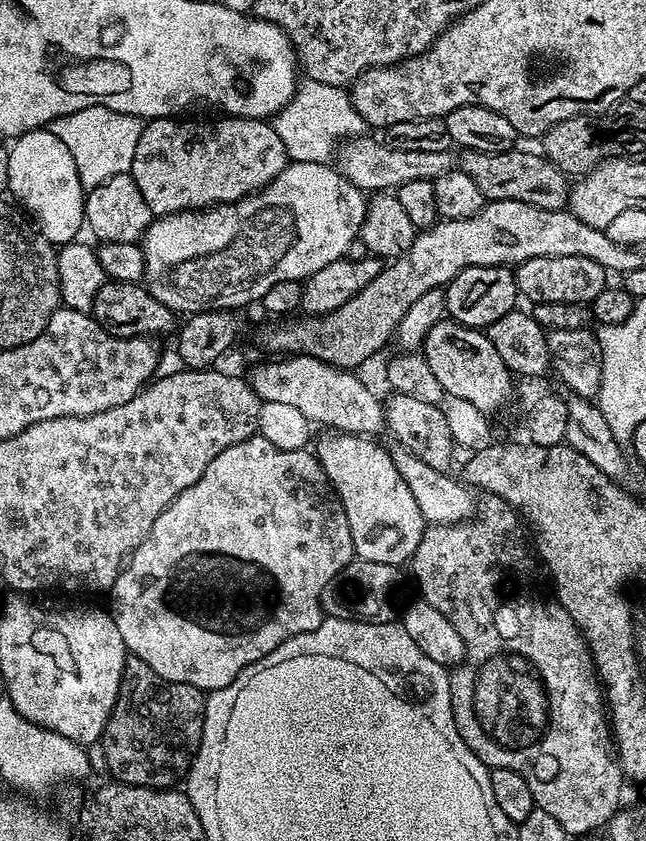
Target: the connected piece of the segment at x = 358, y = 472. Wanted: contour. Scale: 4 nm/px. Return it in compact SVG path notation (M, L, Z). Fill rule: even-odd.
M324 430L320 433L320 441L314 447L314 455L320 460L328 481L336 491L336 496L346 510L346 522L350 522L350 538L354 542L354 553L359 559L370 562L386 562L404 566L411 561L414 550L418 550L418 542L422 542L422 534L426 521L422 510L418 510L418 502L414 502L414 494L410 494L410 486L398 474L398 466L394 466L391 451L379 444L379 439L371 435L356 435L350 432Z

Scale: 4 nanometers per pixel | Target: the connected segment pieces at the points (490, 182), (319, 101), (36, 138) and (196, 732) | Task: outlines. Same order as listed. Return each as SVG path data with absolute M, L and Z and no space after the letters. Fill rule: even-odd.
M461 151L458 168L473 179L478 190L482 190L485 201L513 200L526 202L546 210L561 211L568 203L569 177L558 166L554 166L539 151L520 152L469 152Z
M309 79L297 87L288 105L271 117L270 123L278 138L282 138L282 146L286 146L286 154L292 162L327 164L333 159L341 141L363 136L366 132L362 114L354 110L352 97L344 88L326 86Z
M43 127L35 128L33 132L23 132L15 137L8 152L8 192L11 199L20 200L19 207L31 217L40 235L49 240L53 246L73 243L79 237L76 235L79 234L80 228L82 232L86 224L84 219L86 190L78 178L78 168L74 166L70 150L66 150L66 146L59 138L54 138L52 131Z
M128 655L124 659L124 669L122 670L122 682L118 690L118 698L114 702L114 710L110 714L110 718L104 727L104 734L98 741L98 748L104 751L104 764L113 772L115 779L122 784L133 784L134 786L142 786L143 788L170 788L180 783L187 777L188 769L192 767L192 760L196 756L196 752L200 749L202 742L202 730L204 729L204 702L206 696L203 691L189 684L179 684L178 682L170 682L166 678L162 678L158 674L154 674L154 670L150 670L150 666L146 666L146 662L142 662L142 658L134 655Z

